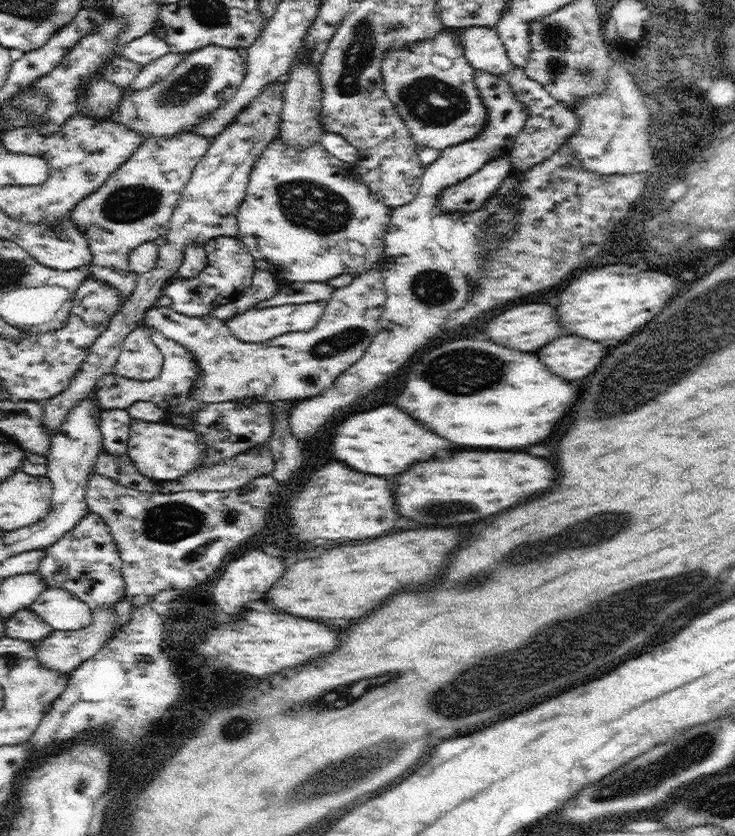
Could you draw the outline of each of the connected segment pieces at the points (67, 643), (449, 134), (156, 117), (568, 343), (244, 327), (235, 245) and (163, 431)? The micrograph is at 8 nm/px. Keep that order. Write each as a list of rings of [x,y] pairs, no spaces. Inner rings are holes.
[[[115,606],[105,608],[105,610],[95,610],[95,622],[87,630],[73,630],[71,636],[65,630],[55,630],[51,636],[47,636],[43,642],[39,642],[37,644],[39,660],[45,666],[49,666],[51,670],[57,670],[61,674],[73,674],[79,666],[83,666],[87,660],[97,656],[105,646],[109,646],[109,642],[113,640],[115,632],[117,632],[117,624],[119,624],[119,616],[117,616]]]
[[[445,28],[435,38],[403,44],[401,48],[389,48],[381,62],[381,76],[387,100],[393,104],[397,116],[403,120],[403,126],[411,134],[413,144],[419,148],[435,148],[443,150],[449,146],[457,146],[463,142],[471,142],[477,138],[487,124],[487,112],[479,98],[479,90],[475,88],[473,66],[465,60],[463,48],[459,42],[459,28]]]
[[[209,44],[205,48],[189,52],[189,56],[177,64],[167,78],[159,80],[149,90],[125,94],[117,120],[129,130],[139,132],[145,140],[193,132],[203,116],[209,116],[213,110],[223,108],[233,98],[245,74],[245,62],[233,48]]]
[[[561,336],[553,342],[547,342],[541,350],[535,352],[535,356],[553,374],[565,380],[575,380],[593,372],[605,352],[607,348],[599,346],[597,342],[587,342],[587,338]]]
[[[305,302],[305,304],[285,304],[285,306],[271,306],[271,308],[249,308],[243,314],[235,314],[227,322],[223,322],[229,332],[243,340],[243,342],[267,342],[273,338],[279,338],[281,334],[293,334],[293,332],[305,332],[315,328],[317,320],[321,318],[325,308],[325,302]]]
[[[213,238],[211,242],[205,244],[209,264],[203,272],[191,276],[191,278],[179,278],[175,276],[173,280],[167,282],[165,286],[165,296],[171,300],[171,308],[179,314],[185,316],[209,316],[211,310],[217,306],[235,302],[241,298],[241,294],[253,284],[253,274],[255,274],[255,260],[247,252],[247,246],[241,244],[235,238]]]
[[[133,420],[129,428],[129,444],[127,454],[135,462],[137,472],[149,476],[151,480],[169,482],[183,478],[185,474],[193,472],[201,466],[207,452],[207,442],[193,430],[173,426],[165,420],[161,422],[147,422],[147,420]]]

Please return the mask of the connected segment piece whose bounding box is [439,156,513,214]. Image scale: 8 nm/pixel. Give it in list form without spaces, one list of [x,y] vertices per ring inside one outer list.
[[[499,156],[489,160],[475,174],[467,176],[459,184],[445,188],[439,196],[439,206],[445,214],[453,212],[477,212],[487,204],[487,198],[501,186],[511,174],[511,156]]]

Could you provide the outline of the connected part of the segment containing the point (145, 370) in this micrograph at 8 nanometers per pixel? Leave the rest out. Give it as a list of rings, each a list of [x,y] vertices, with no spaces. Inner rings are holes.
[[[137,328],[133,334],[129,334],[115,372],[139,382],[151,382],[159,378],[163,372],[163,352],[159,350],[151,330]]]

